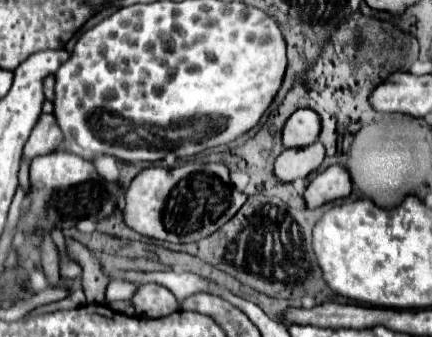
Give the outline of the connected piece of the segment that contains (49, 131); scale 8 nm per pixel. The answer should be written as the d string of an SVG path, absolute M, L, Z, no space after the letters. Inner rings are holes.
M41 114L25 148L23 148L23 160L31 162L37 156L45 156L49 152L55 152L61 144L63 136L59 134L59 128L55 126L53 114Z

